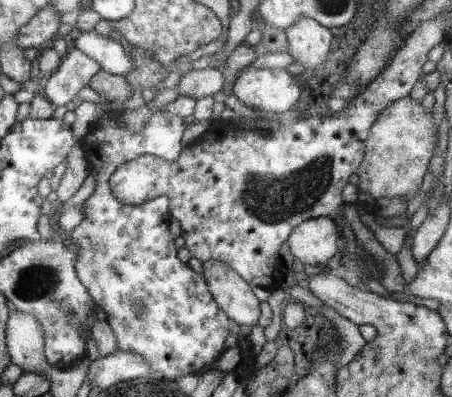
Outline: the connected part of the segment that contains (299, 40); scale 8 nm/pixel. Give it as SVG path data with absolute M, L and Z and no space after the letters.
M300 17L300 21L285 30L288 46L287 51L294 57L294 63L300 62L305 70L310 68L313 75L323 68L330 46L332 33L318 22Z

